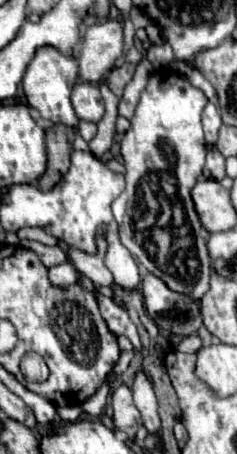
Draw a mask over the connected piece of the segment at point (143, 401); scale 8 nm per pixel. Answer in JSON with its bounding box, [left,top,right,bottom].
[132,371,160,433]

